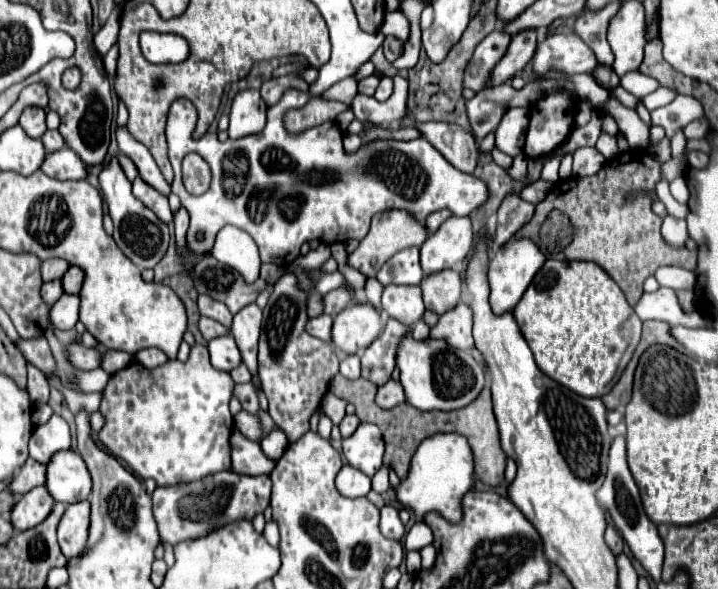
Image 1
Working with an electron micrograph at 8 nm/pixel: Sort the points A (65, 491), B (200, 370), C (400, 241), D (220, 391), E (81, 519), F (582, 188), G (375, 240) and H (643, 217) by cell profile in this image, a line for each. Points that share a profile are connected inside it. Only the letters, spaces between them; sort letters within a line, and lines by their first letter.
A
B D
C G
E
F H

